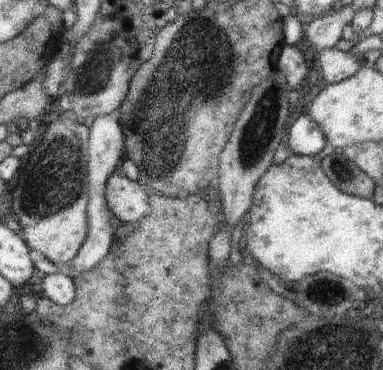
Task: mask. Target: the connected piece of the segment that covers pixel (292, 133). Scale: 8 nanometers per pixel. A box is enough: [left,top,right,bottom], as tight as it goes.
[287,113,327,156]

